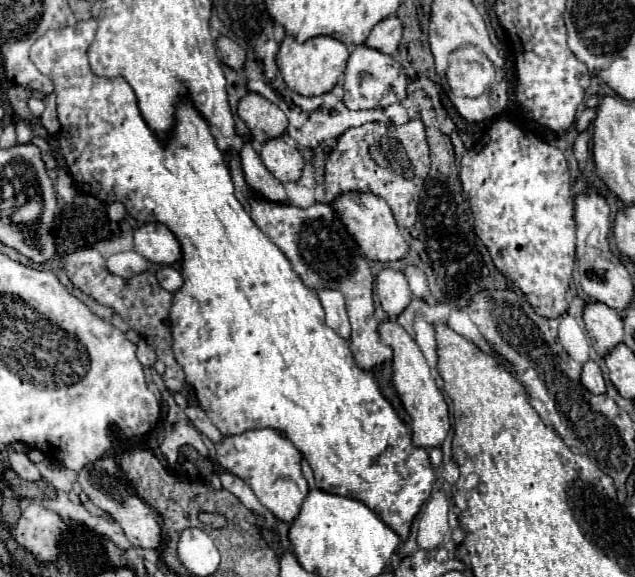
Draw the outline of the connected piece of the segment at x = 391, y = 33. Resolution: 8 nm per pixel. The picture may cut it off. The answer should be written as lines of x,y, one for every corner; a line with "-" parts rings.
389,16
385,20
381,20
379,24
373,26
369,38
365,40
365,44
369,48
377,48
379,52
385,52
385,54
393,54
399,46
399,40
401,40
401,20
397,16

